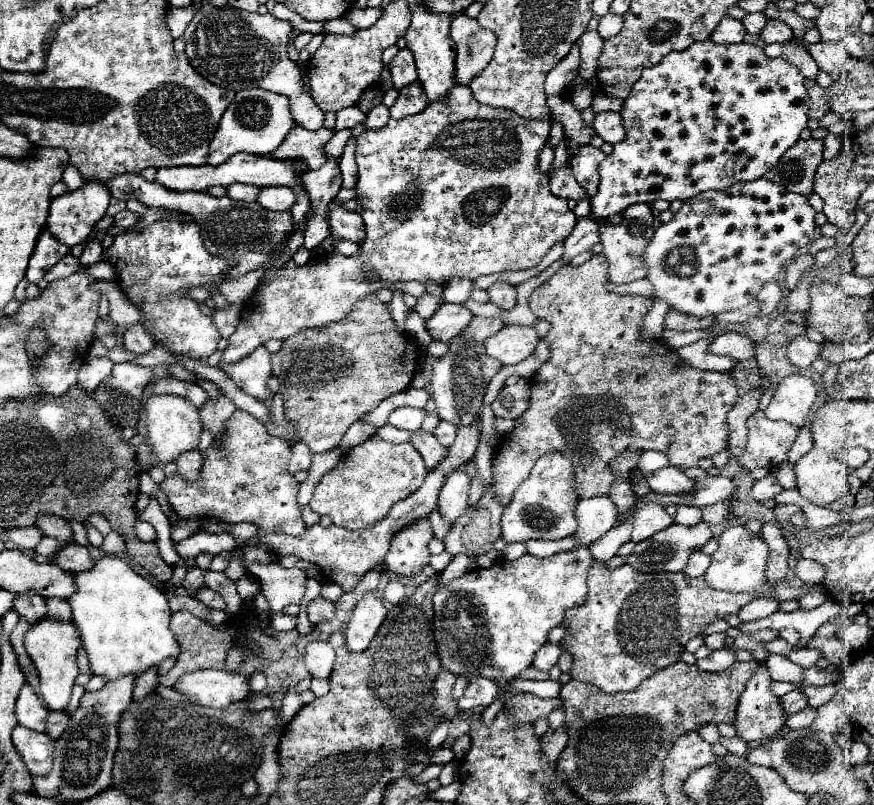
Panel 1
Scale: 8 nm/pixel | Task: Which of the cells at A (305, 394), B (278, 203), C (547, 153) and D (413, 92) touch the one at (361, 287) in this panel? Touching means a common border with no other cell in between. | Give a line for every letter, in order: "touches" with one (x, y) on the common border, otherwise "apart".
A: touches (333, 321)
B: apart
C: touches (538, 160)
D: touches (410, 115)

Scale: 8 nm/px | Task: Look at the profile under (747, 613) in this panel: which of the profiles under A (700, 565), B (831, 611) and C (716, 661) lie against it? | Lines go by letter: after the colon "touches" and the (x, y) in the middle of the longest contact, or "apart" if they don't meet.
A: apart
B: touches (760, 618)
C: apart

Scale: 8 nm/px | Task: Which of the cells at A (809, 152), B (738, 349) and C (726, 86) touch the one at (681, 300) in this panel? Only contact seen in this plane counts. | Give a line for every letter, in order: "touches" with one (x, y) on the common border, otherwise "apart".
A: touches (785, 187)
B: apart
C: touches (723, 189)

